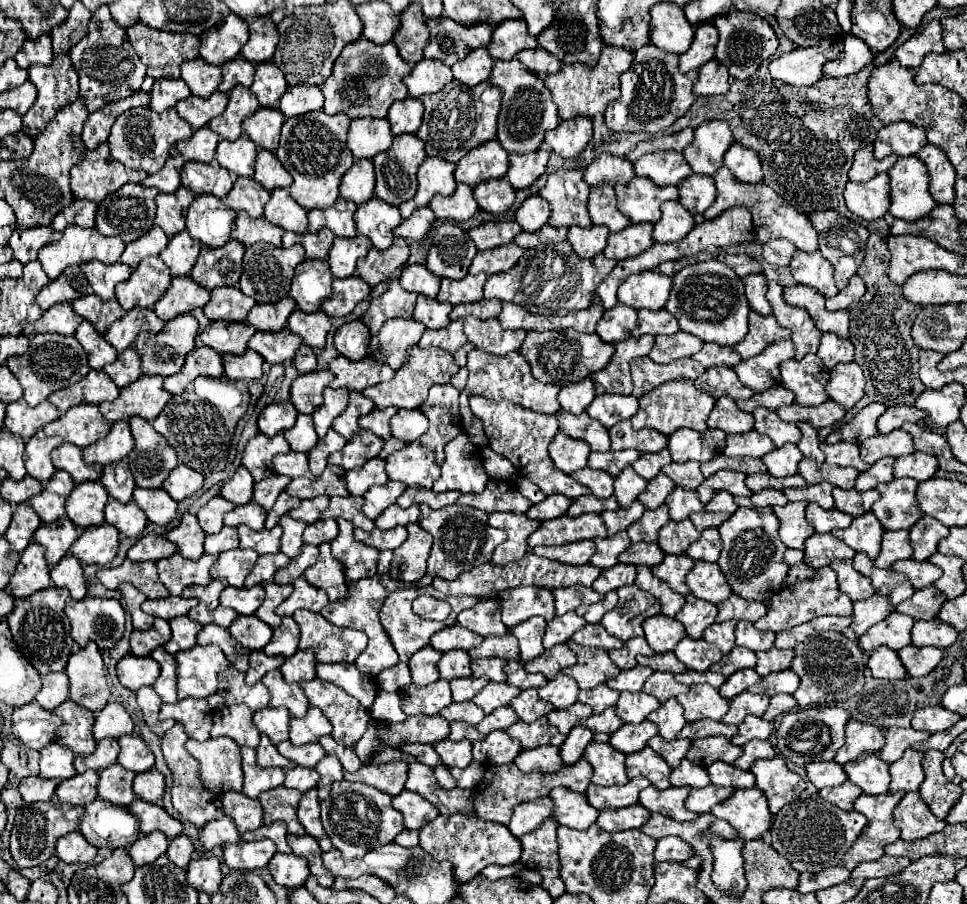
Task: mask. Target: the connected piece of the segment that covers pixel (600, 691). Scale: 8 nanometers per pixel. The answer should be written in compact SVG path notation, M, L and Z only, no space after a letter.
M599 684L591 690L579 690L579 702L589 704L593 708L593 714L601 714L605 708L615 706L619 694L611 690L607 684Z

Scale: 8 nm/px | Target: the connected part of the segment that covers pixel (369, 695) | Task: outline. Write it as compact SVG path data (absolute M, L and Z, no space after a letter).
M317 662L317 678L339 686L349 696L357 698L359 704L365 706L367 710L373 706L373 700L379 690L379 686L375 684L375 680L371 676L361 676L361 672L357 672L355 664L341 664L341 662L339 664L321 664L321 662Z

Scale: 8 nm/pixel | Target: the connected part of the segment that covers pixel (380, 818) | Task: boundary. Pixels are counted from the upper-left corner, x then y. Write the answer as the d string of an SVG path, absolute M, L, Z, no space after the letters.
M335 782L329 796L321 802L321 824L331 838L333 846L341 850L345 860L361 858L371 848L385 846L395 840L395 836L405 828L401 814L391 806L391 796L379 792L377 788L365 786L361 782Z

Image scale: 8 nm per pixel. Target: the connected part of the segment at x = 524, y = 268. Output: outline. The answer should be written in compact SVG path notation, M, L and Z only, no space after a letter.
M569 242L539 244L525 250L519 262L505 274L493 274L485 284L485 298L497 298L503 302L515 302L527 308L531 314L557 314L565 316L573 310L589 308L595 288L611 274L617 260L609 260L603 254L595 258L579 258Z

